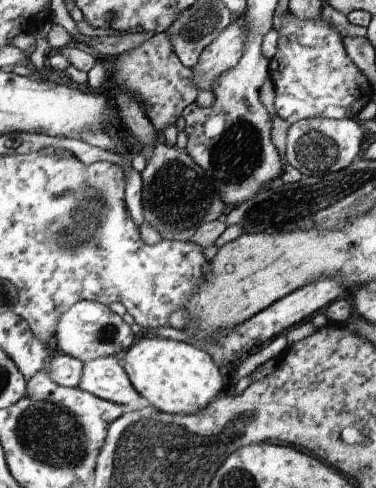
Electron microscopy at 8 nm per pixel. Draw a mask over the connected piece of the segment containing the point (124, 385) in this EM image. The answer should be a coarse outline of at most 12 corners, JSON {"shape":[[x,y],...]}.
{"shape":[[121,358],[85,362],[77,387],[134,409],[141,396]]}

